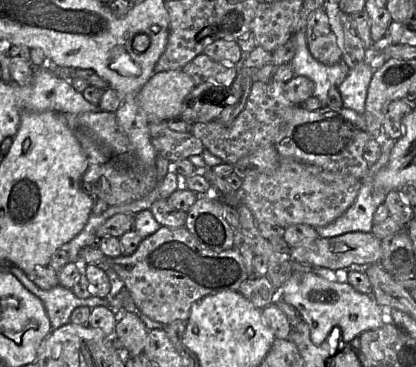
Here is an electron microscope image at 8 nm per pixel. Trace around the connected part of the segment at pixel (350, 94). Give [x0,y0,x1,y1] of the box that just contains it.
[337,63,375,114]

